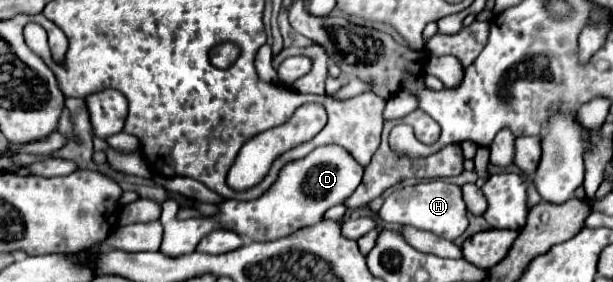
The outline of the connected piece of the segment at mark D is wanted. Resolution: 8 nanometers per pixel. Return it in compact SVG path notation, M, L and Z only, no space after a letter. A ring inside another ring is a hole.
M329 144L315 148L301 160L287 162L281 168L277 180L257 200L247 200L247 202L221 200L217 204L219 212L213 216L179 220L177 210L174 208L174 199L167 199L162 203L160 216L160 222L163 222L165 228L161 252L165 252L167 256L181 256L193 252L199 240L215 230L233 230L241 234L245 240L249 238L257 242L271 242L291 236L301 228L321 222L323 214L329 208L343 204L355 192L361 178L363 178L363 166L347 150L339 148L337 144Z

